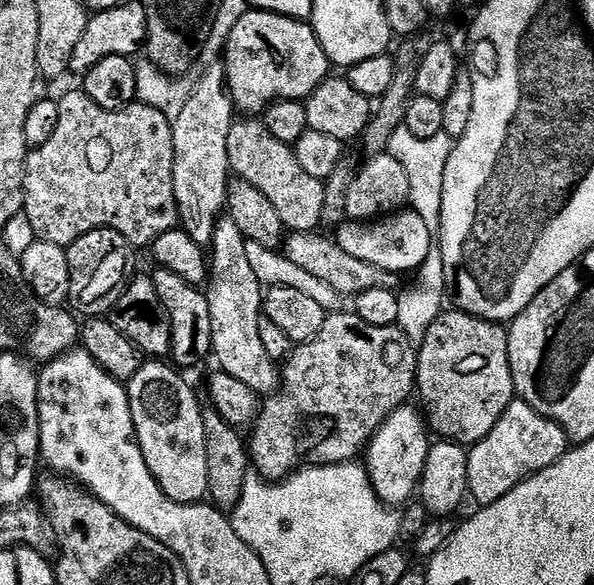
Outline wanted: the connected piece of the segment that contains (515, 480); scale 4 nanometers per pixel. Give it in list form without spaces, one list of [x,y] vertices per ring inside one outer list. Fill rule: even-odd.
[[[513,400],[498,424],[483,440],[468,450],[468,493],[477,507],[489,506],[533,474],[553,466],[568,453],[568,433],[554,420],[542,416],[530,404]]]

